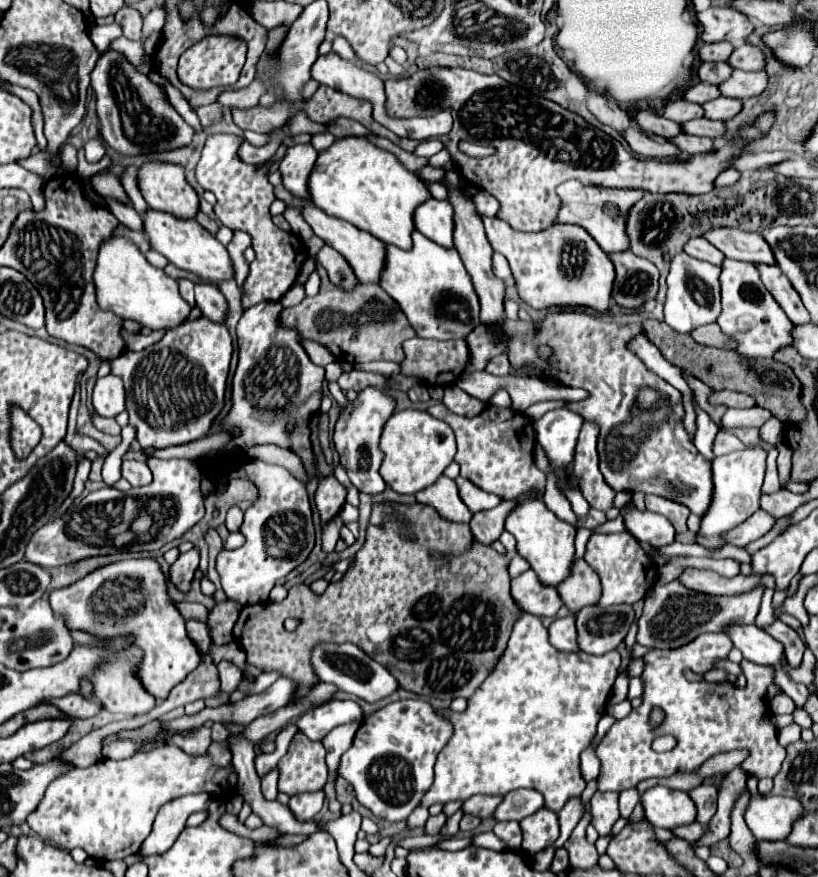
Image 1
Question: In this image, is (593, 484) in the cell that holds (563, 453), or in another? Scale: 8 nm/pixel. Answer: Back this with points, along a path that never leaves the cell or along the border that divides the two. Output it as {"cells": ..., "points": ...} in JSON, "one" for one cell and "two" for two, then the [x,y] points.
{"cells":"two","points":[[584,419],[575,448],[572,475],[576,483],[578,483],[579,490],[581,490],[585,500],[589,503],[590,508]]}

